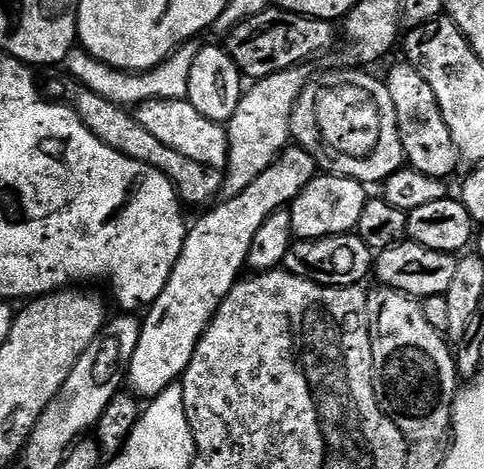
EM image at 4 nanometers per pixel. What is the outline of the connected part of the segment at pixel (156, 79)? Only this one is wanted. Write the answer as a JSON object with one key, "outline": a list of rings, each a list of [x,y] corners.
{"outline":[[[189,42],[177,48],[167,60],[149,70],[133,74],[131,72],[119,72],[116,68],[96,60],[77,46],[72,49],[66,61],[67,75],[76,80],[82,86],[94,90],[94,94],[102,94],[110,102],[121,106],[135,106],[144,104],[147,100],[183,100],[188,95],[190,86],[190,66],[194,66],[194,58],[200,53],[201,45],[196,42]]]}

